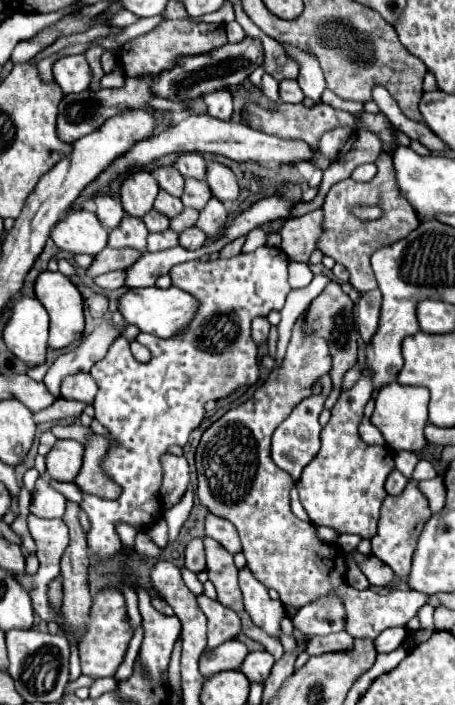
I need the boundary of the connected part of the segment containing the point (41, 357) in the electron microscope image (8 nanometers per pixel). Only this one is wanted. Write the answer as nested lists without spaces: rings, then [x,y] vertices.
[[[21,296],[11,308],[11,316],[3,328],[3,340],[9,352],[29,366],[45,362],[49,316],[37,298]]]

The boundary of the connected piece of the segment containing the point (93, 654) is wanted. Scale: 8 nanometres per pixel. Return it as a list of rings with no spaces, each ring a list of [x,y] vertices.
[[[117,588],[99,590],[93,598],[89,622],[83,626],[83,636],[79,638],[79,658],[81,658],[81,672],[93,680],[115,676],[119,664],[127,654],[129,640],[133,636],[133,628],[129,624],[125,598]]]

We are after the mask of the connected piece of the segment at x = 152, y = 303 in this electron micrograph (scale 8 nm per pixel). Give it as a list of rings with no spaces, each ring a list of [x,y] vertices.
[[[157,286],[133,288],[119,300],[119,310],[127,324],[135,324],[141,332],[147,332],[159,338],[173,338],[175,334],[181,334],[195,318],[197,308],[199,308],[199,302],[191,294],[175,286],[167,290],[161,290]]]

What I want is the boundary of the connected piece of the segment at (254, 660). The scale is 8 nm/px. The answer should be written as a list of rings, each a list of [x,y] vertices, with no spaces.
[[[257,650],[257,652],[247,654],[247,658],[239,670],[249,678],[249,682],[265,682],[267,674],[271,672],[273,662],[275,660],[267,650]]]

